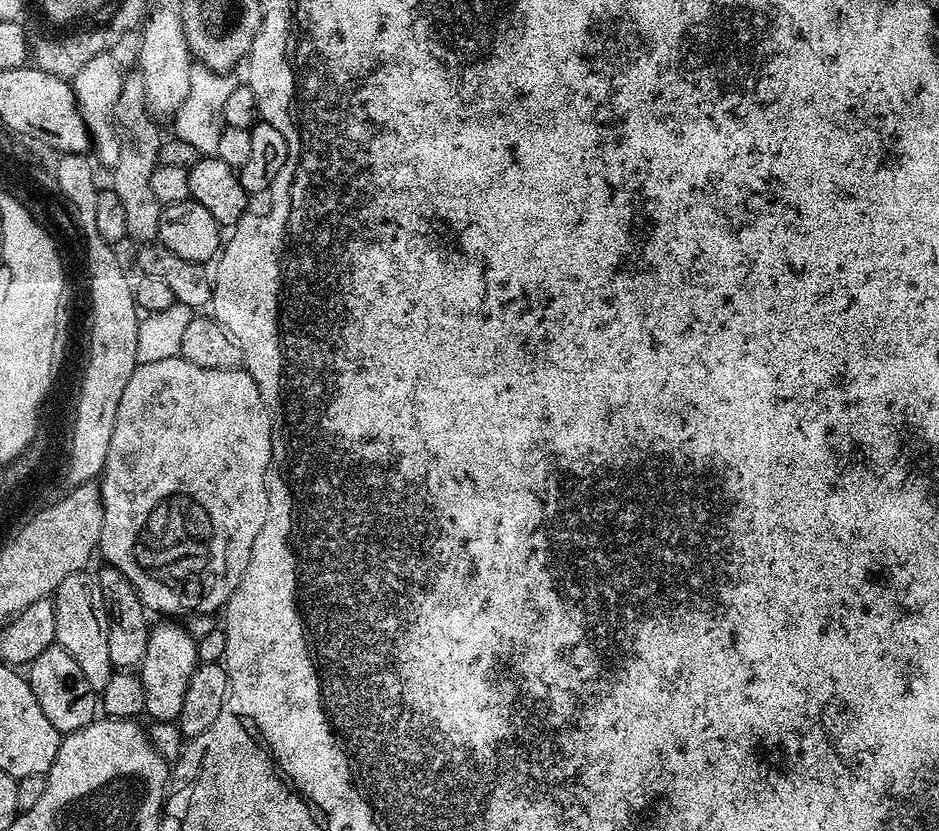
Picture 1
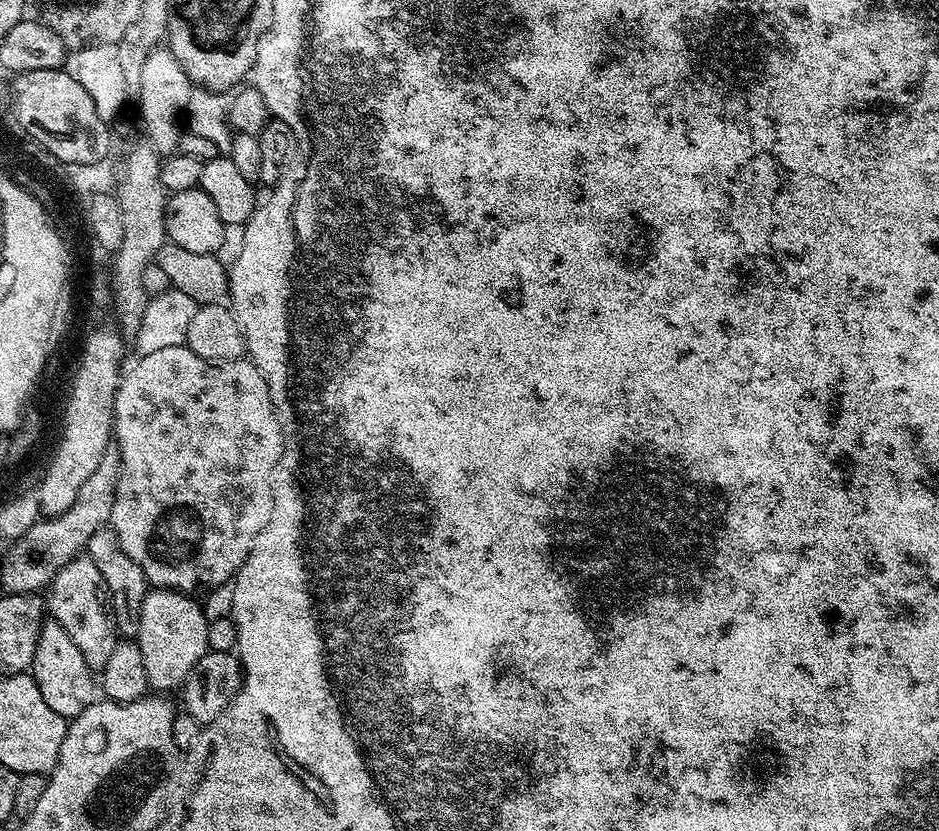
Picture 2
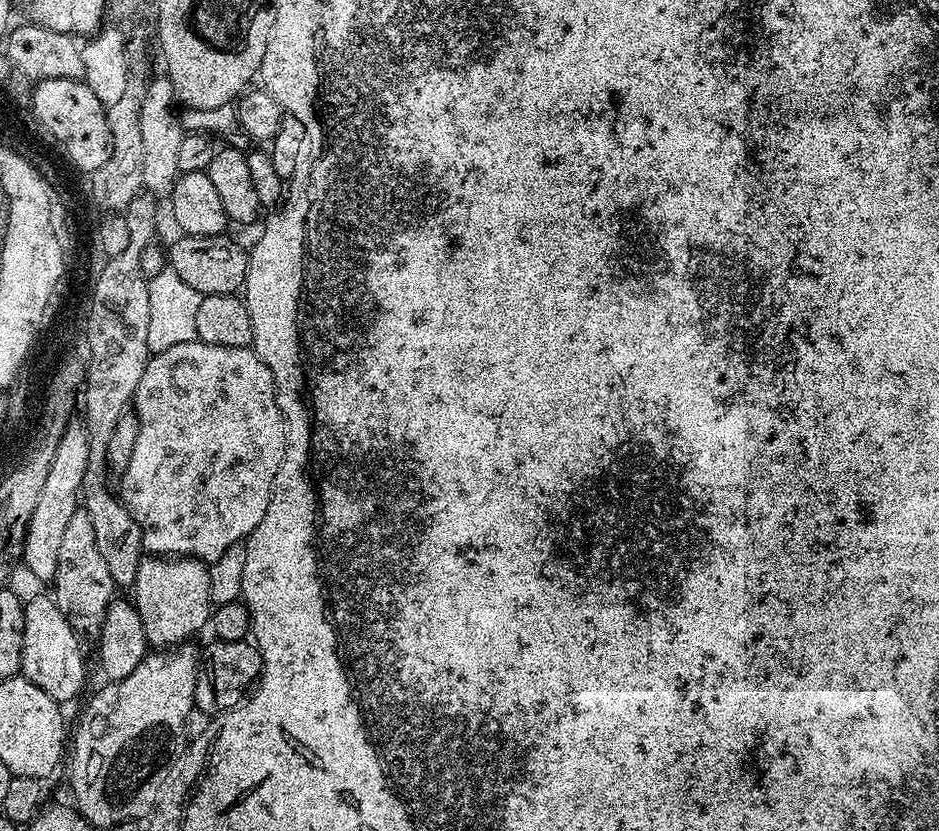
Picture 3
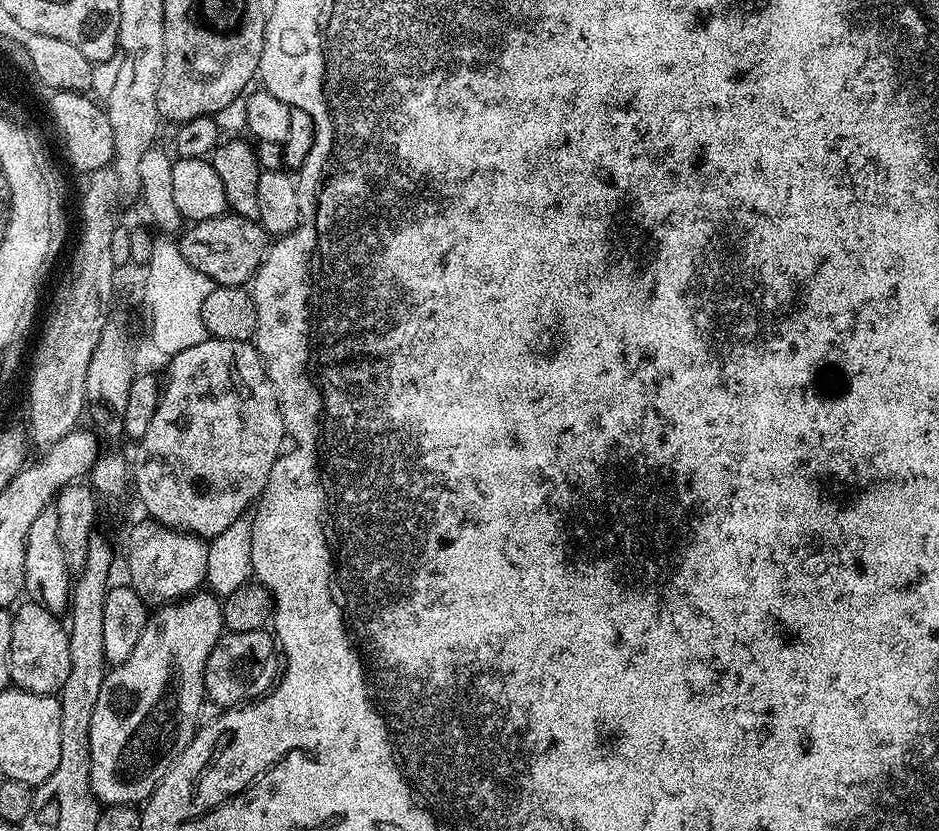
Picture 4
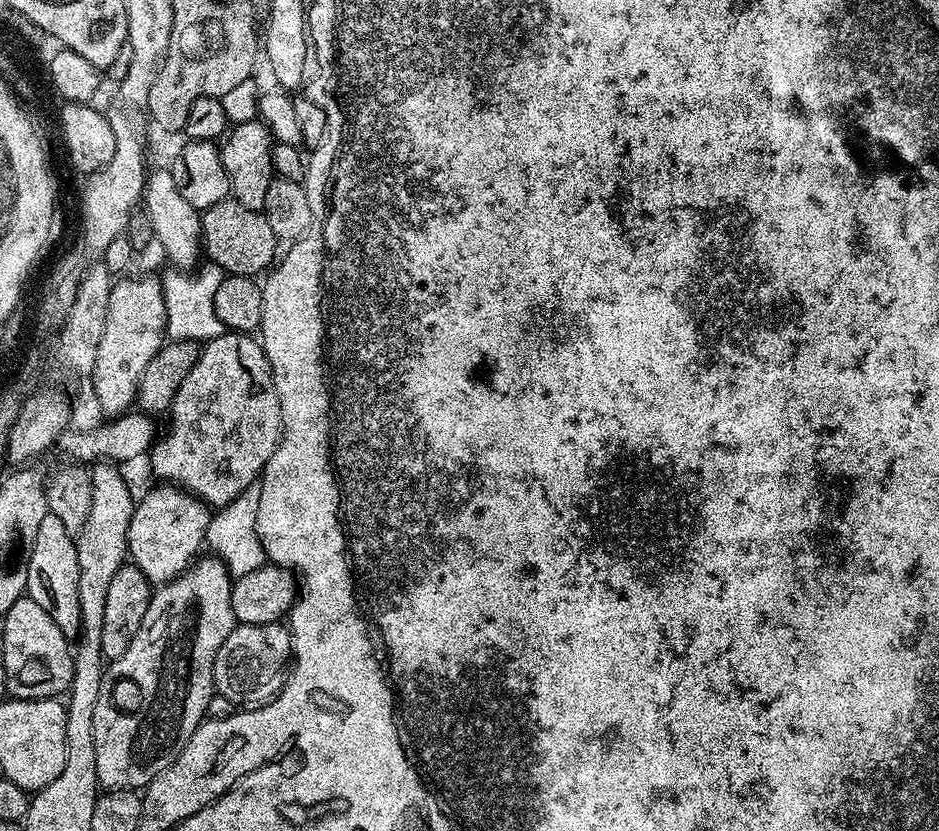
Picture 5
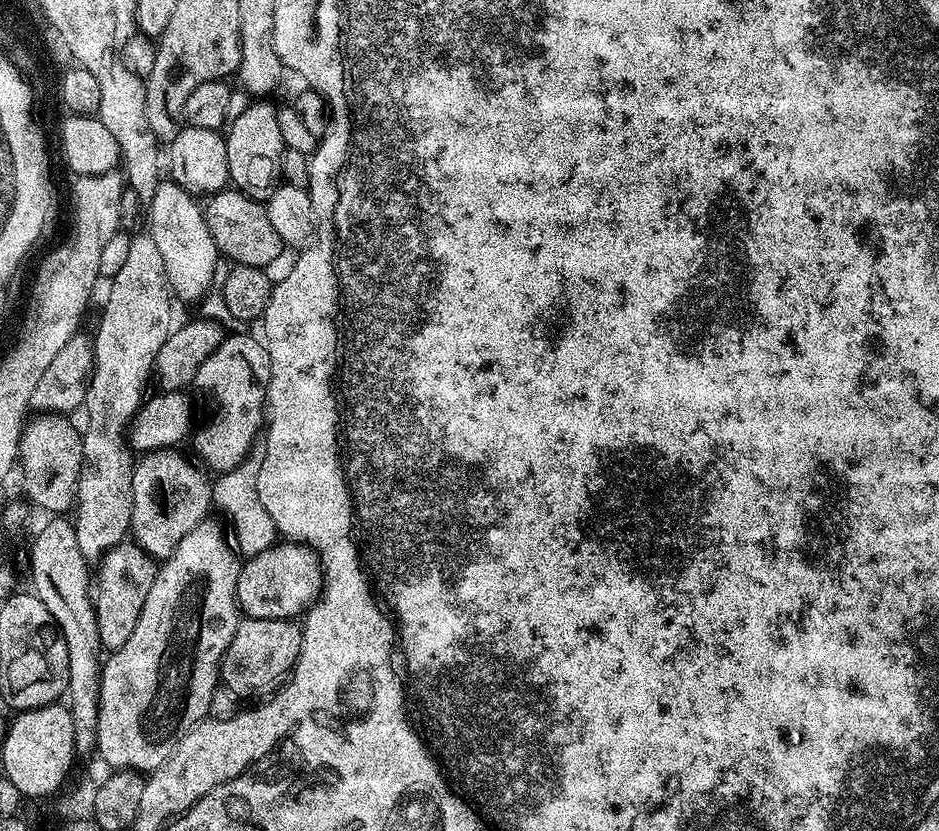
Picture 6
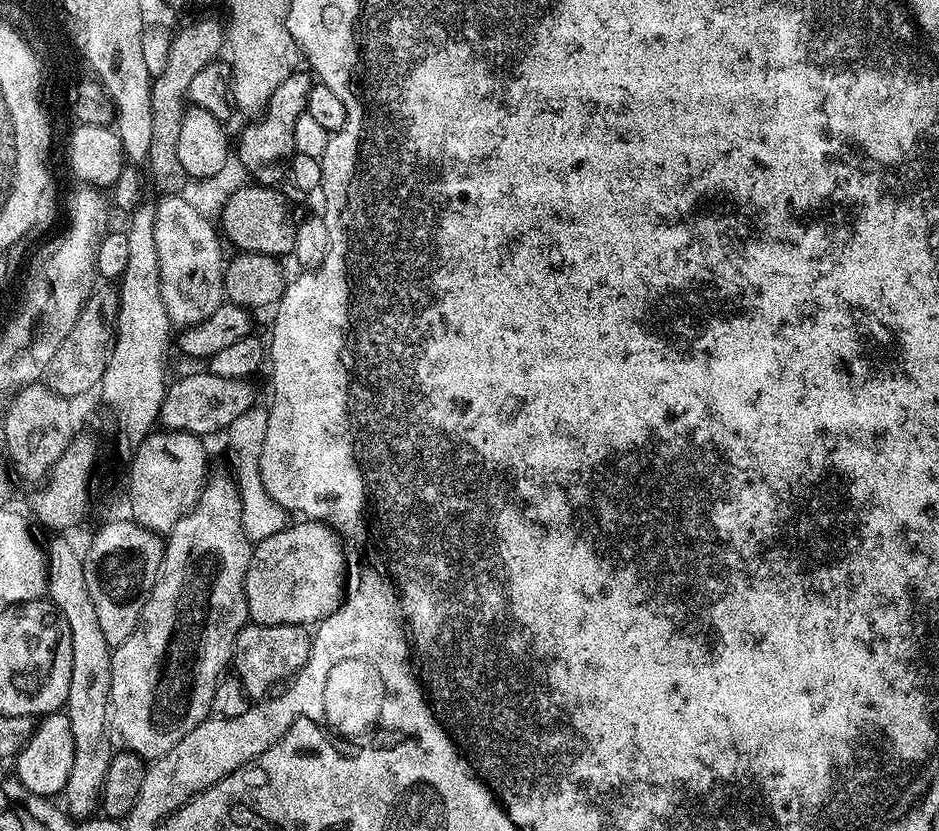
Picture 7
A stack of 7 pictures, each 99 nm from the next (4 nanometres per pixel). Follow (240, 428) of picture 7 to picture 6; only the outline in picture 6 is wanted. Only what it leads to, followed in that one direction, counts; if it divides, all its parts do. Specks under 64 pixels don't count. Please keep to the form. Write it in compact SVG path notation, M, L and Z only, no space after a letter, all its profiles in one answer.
M253 443L240 464L229 472L219 473L215 477L216 480L211 481L213 505L217 509L220 507L228 515L228 520L232 523L231 539L234 541L237 553L244 558L262 554L262 550L272 547L278 540L274 518L266 514L266 506L262 506L262 498L258 498L258 470L262 467L263 457L263 443Z

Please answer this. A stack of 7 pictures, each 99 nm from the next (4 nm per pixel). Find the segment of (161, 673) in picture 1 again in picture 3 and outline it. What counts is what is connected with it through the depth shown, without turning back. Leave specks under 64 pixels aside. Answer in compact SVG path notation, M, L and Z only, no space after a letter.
M155 554L145 555L138 562L138 574L130 586L130 596L142 618L142 630L146 630L146 638L153 649L160 650L165 646L176 646L187 636L200 632L209 627L213 610L212 595L210 594L209 565L203 560L193 560L191 556L169 558Z

